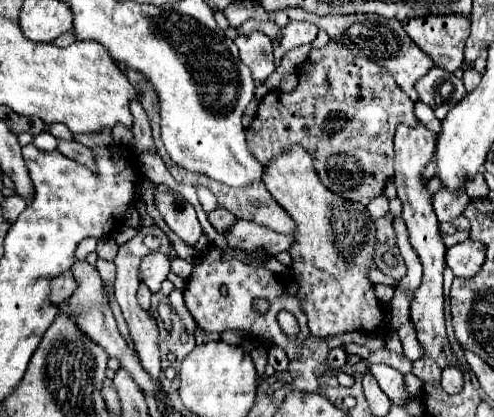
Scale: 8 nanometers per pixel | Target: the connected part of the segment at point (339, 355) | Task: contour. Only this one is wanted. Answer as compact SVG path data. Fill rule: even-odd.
M341 347L331 349L329 355L327 355L327 365L329 365L333 370L338 370L341 366L347 363L347 357L347 353L343 351Z

